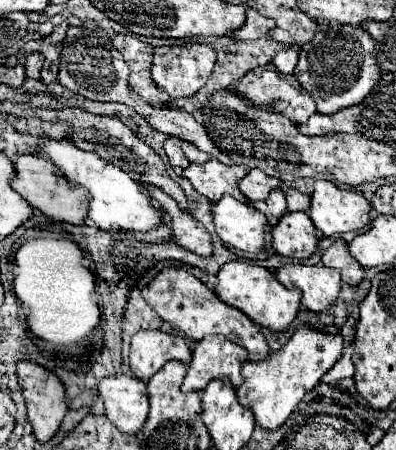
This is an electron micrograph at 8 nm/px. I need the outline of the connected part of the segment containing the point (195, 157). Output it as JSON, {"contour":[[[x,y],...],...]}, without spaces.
{"contour":[[[189,143],[183,145],[183,153],[185,153],[185,157],[187,157],[191,163],[197,163],[197,165],[203,165],[203,163],[207,163],[207,161],[211,159],[211,157],[205,155],[203,151],[197,151],[197,147],[189,147]]]}

